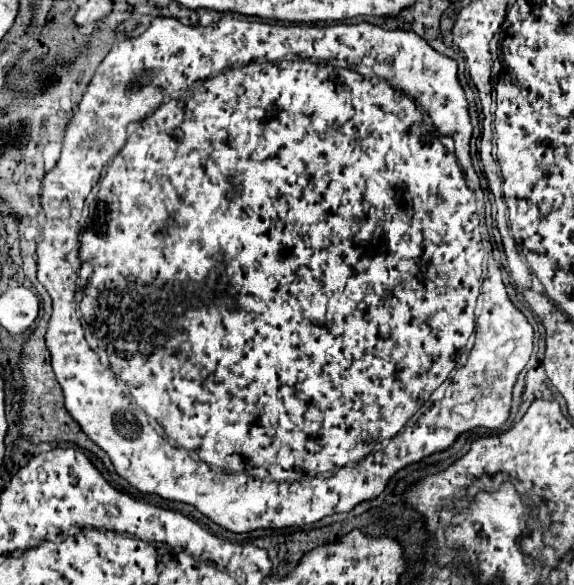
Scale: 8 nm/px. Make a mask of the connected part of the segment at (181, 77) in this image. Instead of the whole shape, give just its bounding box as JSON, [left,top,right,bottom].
[38,18,534,532]

